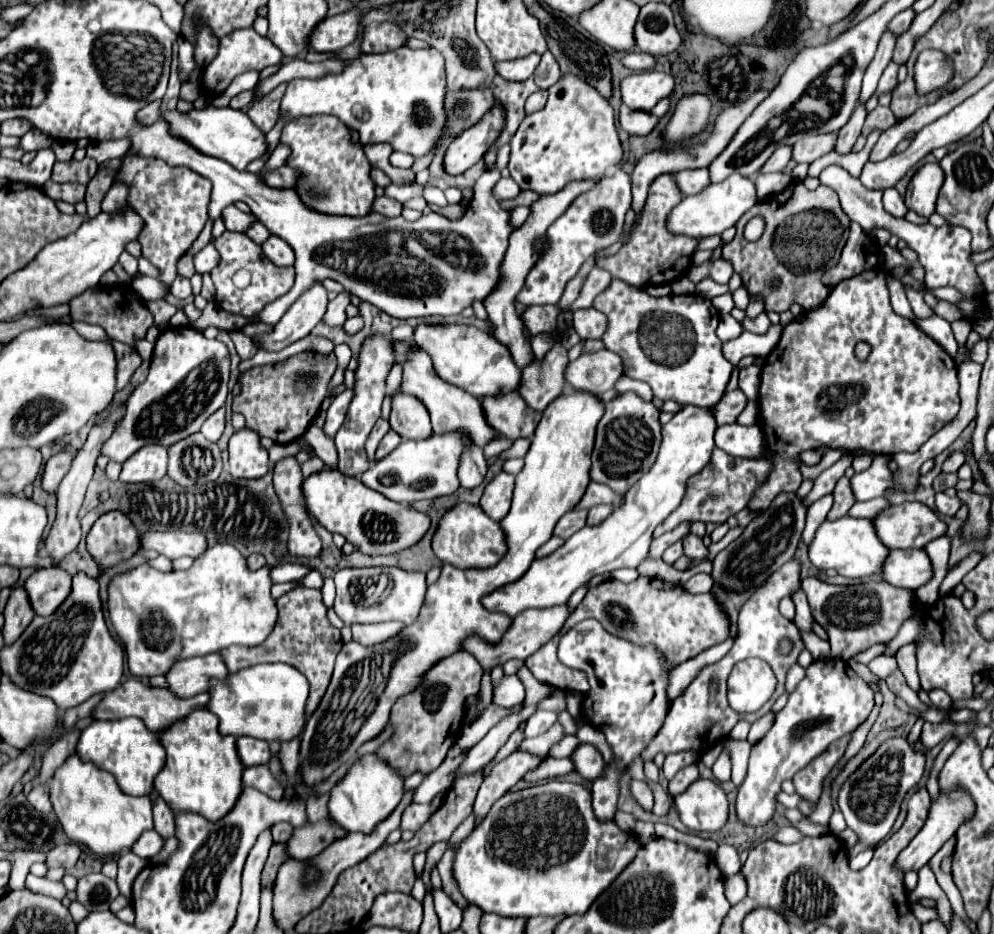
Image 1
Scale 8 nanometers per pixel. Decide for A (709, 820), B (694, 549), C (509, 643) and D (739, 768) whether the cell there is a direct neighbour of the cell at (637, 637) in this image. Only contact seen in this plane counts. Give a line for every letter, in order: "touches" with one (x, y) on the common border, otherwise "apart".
A: apart
B: apart
C: touches (565, 621)
D: apart

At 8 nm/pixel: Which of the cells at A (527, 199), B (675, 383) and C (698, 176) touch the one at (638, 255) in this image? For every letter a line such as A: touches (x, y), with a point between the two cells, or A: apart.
A: apart
B: touches (628, 283)
C: touches (678, 186)

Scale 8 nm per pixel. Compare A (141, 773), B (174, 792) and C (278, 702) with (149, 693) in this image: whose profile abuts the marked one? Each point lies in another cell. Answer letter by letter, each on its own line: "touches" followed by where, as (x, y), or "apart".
A: touches (127, 717)
B: touches (183, 719)
C: touches (209, 699)

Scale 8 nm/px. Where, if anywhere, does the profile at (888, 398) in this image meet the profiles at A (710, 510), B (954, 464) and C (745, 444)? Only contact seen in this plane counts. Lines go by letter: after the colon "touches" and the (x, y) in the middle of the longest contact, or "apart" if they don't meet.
A: touches (763, 481)
B: apart
C: touches (762, 439)

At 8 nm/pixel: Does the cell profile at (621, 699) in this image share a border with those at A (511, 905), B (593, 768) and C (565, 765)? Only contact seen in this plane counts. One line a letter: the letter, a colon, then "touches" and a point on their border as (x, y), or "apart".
A: touches (595, 813)
B: touches (602, 774)
C: apart

